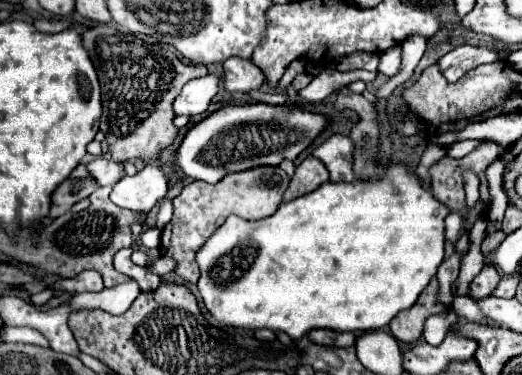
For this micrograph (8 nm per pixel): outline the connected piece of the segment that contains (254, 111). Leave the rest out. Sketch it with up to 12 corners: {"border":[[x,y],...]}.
{"border":[[228,105],[172,155],[188,177],[294,161],[326,129],[302,105]]}

